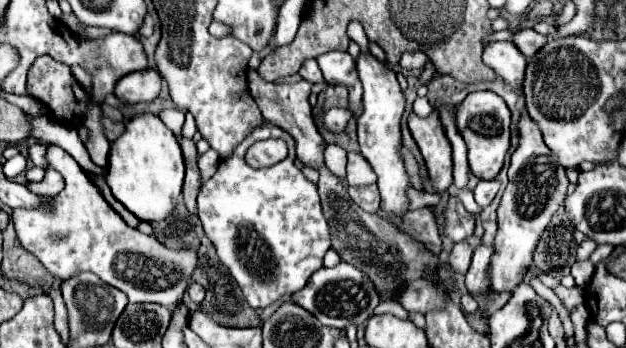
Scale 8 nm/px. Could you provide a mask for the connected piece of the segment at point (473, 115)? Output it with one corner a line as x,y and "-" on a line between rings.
471,92
457,108
455,108
457,130
467,144
467,160
469,170
481,180
493,180
503,168
505,154
509,150
509,124
511,112
503,98
495,92

